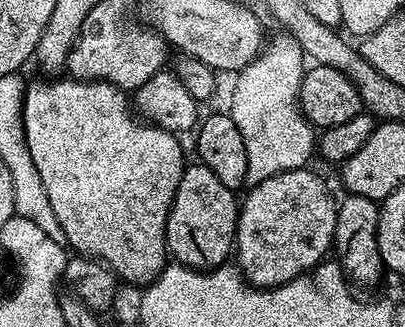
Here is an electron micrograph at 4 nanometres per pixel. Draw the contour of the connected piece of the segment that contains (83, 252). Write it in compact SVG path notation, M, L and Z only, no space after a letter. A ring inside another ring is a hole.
M68 76L58 77L56 80L41 80L45 82L30 81L25 88L25 103L23 104L23 128L25 129L25 149L28 161L33 162L37 169L37 178L45 189L45 198L53 209L53 218L57 221L59 229L65 233L64 241L70 251L78 255L95 258L105 263L122 283L134 282L137 288L144 288L154 282L167 265L167 247L165 244L165 225L177 185L187 165L187 154L181 148L181 139L178 135L167 132L163 128L146 124L135 113L134 107L127 99L126 91L120 90L109 82L78 82Z

